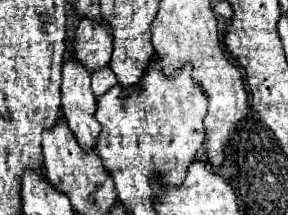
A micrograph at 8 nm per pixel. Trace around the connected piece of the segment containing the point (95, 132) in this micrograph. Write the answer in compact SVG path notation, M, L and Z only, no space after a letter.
M68 53L64 55L62 75L62 113L78 145L84 151L94 149L102 129L94 117L96 97L90 89L90 73Z

